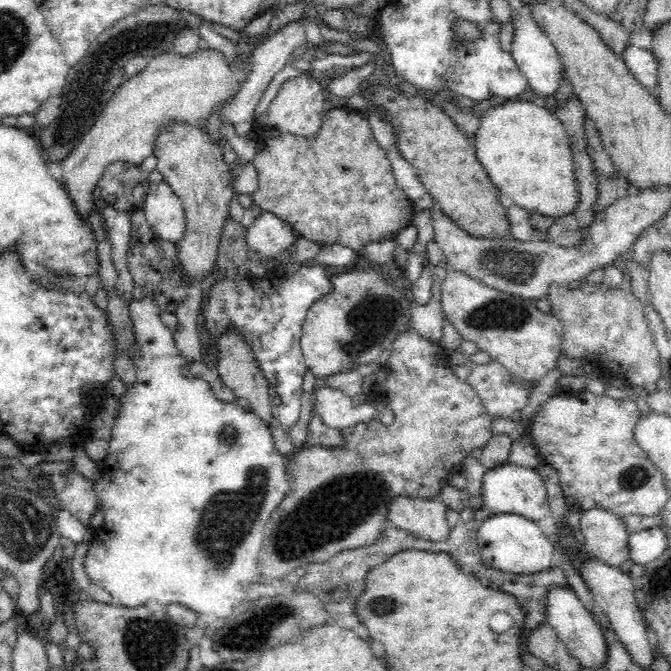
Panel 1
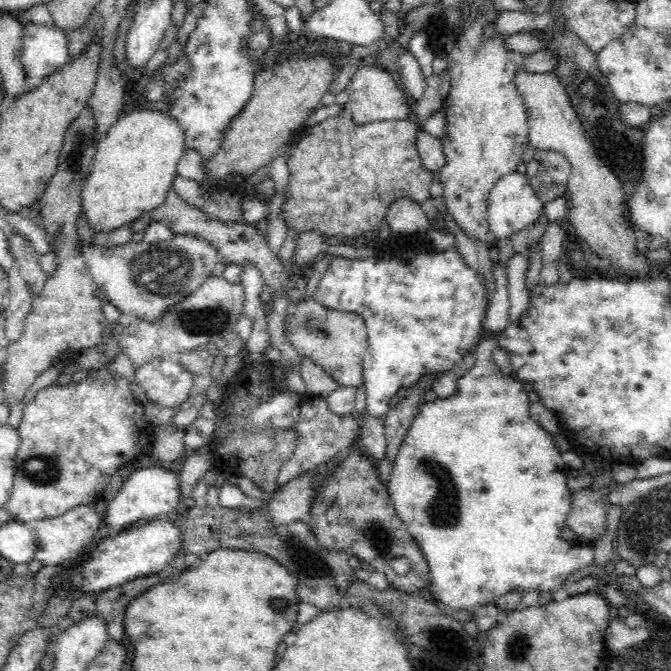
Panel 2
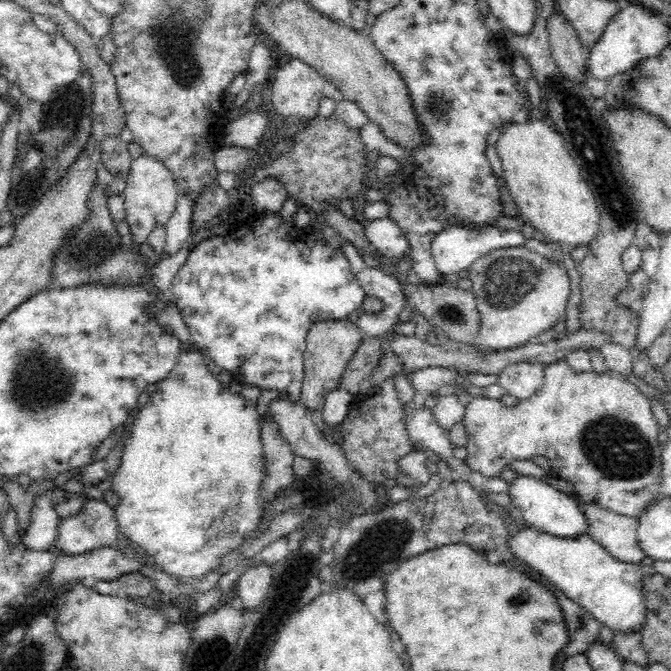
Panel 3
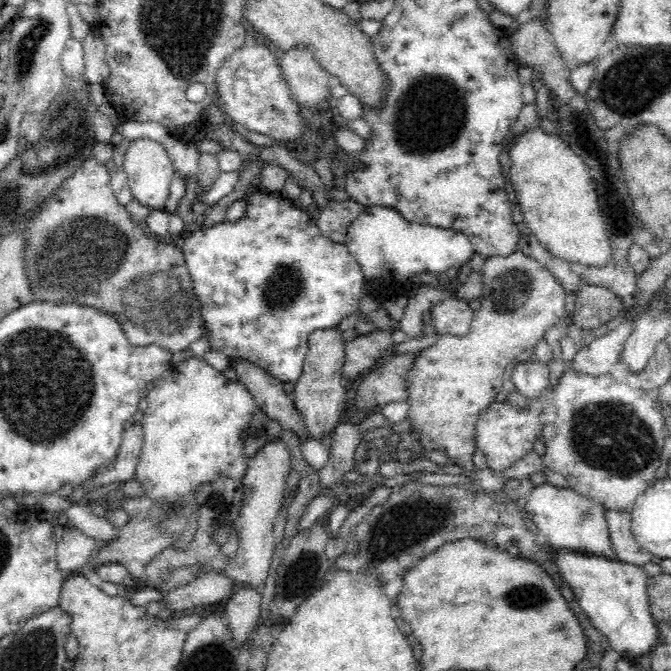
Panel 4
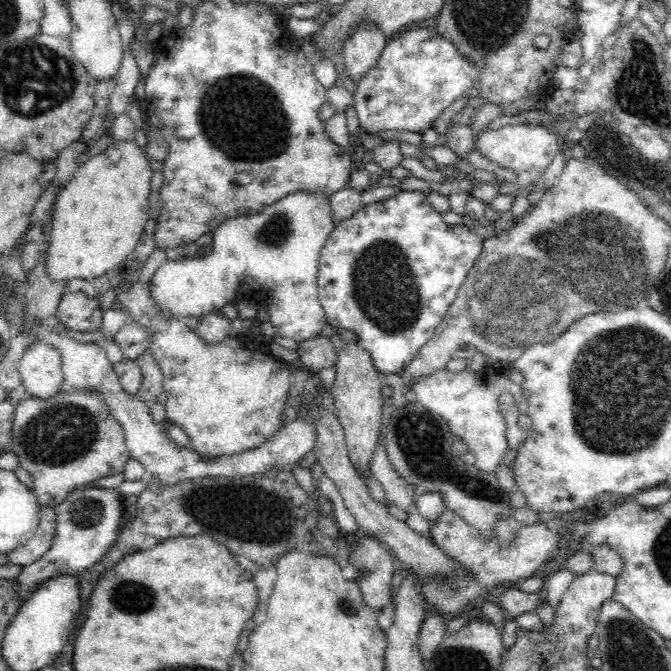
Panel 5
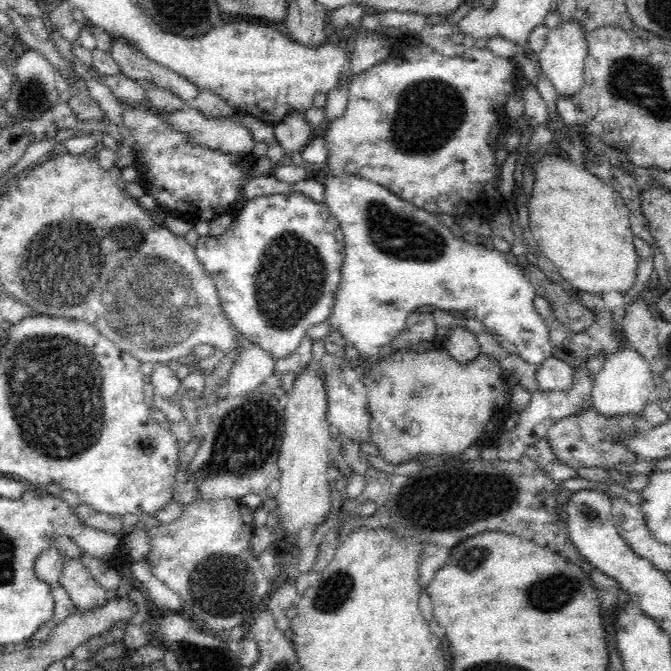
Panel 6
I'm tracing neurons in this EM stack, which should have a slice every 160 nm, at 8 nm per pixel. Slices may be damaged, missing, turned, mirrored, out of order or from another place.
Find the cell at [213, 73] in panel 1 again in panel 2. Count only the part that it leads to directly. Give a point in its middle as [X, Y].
[597, 205]

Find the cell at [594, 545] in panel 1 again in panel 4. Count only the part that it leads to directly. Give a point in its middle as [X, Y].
[626, 548]

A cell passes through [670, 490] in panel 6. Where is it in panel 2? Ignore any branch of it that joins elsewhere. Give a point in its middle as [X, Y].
[16, 541]

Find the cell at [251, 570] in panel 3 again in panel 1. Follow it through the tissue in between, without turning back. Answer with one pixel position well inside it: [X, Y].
[339, 497]

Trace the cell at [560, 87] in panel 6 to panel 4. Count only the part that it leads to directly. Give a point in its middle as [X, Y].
[581, 22]

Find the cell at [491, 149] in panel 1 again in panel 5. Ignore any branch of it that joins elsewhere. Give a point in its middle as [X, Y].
[97, 220]

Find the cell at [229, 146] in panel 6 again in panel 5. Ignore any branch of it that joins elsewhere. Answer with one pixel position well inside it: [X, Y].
[525, 149]

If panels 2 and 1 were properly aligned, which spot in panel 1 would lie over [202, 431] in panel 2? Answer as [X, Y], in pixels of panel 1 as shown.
[468, 431]

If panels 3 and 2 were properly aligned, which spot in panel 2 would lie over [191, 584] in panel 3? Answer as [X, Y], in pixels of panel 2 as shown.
[479, 584]

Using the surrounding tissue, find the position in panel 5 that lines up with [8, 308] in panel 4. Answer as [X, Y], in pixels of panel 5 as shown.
[662, 308]

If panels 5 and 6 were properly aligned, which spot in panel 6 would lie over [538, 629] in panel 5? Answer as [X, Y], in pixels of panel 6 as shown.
[132, 629]

